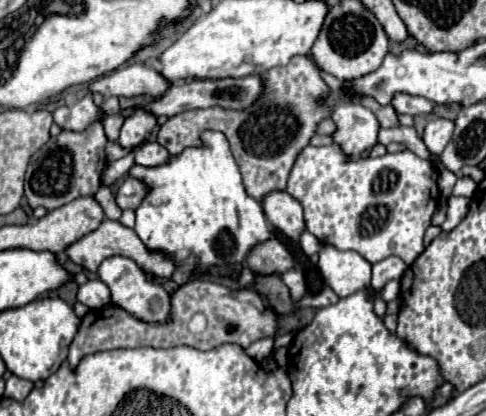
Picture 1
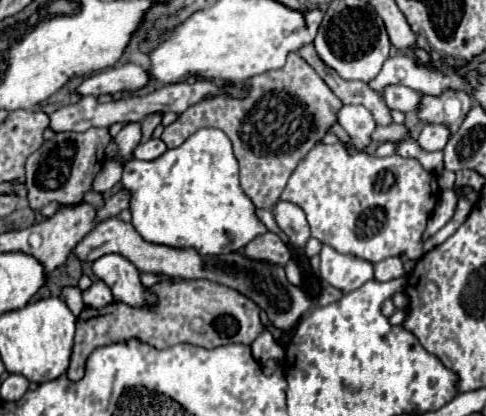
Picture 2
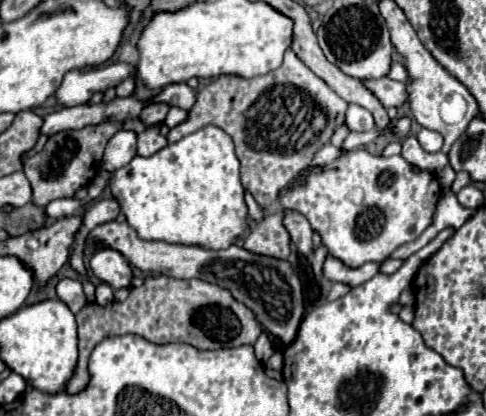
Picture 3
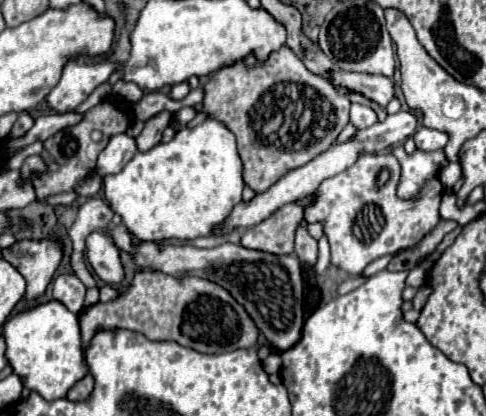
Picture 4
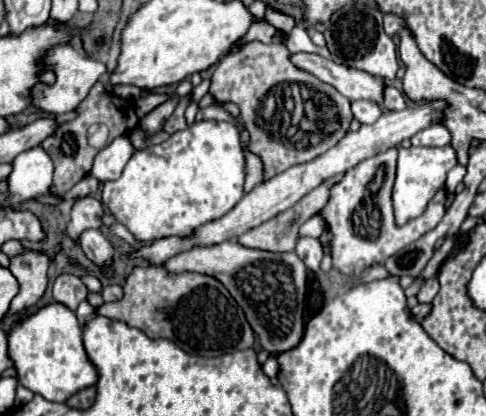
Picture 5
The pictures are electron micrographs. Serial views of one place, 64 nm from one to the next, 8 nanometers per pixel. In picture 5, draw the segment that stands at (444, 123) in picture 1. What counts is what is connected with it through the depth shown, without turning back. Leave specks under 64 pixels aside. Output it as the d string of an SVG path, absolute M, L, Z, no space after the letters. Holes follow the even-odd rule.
M432 124L432 128L424 128L412 136L412 146L444 146L450 144L450 132L442 124Z

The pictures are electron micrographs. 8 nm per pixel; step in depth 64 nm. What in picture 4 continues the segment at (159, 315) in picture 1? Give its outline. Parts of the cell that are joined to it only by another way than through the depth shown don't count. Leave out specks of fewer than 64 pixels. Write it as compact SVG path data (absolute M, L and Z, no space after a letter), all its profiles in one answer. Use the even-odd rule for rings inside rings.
M92 232L86 240L86 258L94 272L106 284L120 284L124 280L124 266L120 262L120 250L104 232Z

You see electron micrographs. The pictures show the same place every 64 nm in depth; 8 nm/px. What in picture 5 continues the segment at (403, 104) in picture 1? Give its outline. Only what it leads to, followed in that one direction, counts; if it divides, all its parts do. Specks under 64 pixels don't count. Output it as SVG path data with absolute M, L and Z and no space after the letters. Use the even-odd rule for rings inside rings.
M292 54L292 62L298 68L304 68L306 72L314 74L322 82L334 86L348 100L372 100L380 106L384 102L386 82L378 76L336 64L318 54Z

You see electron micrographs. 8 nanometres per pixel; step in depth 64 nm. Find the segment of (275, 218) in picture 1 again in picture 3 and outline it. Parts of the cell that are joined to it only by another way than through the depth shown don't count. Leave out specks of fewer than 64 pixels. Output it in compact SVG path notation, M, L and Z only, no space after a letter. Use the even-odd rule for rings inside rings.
M284 210L284 228L292 238L292 244L302 256L312 256L312 228L308 220L296 210Z

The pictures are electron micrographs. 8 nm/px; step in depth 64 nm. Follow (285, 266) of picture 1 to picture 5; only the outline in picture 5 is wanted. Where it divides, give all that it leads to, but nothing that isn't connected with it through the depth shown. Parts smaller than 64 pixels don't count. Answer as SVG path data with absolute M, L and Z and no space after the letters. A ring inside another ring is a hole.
M342 174L326 180L310 194L306 194L300 202L296 202L292 208L280 212L280 216L274 216L272 220L244 232L244 236L240 236L238 242L246 248L258 248L268 252L292 252L298 240L300 226L326 204L330 186L340 178Z

